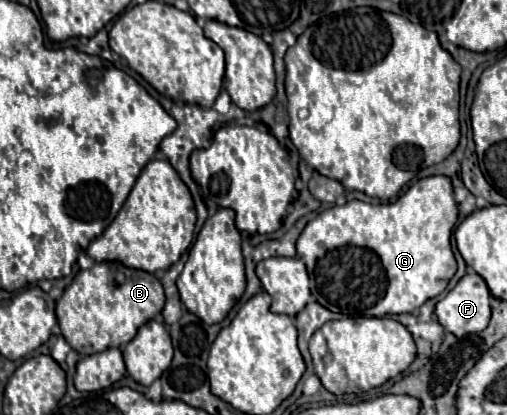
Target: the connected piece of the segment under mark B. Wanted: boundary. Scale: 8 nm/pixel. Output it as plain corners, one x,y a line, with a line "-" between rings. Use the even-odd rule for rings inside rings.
104,261
74,277
56,303
56,317
68,345
80,355
94,355
108,347
126,345
144,323
162,311
164,301
164,289
152,273

